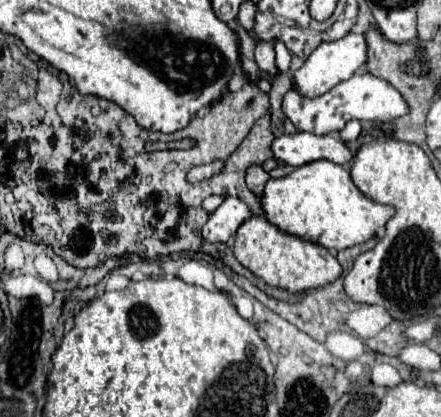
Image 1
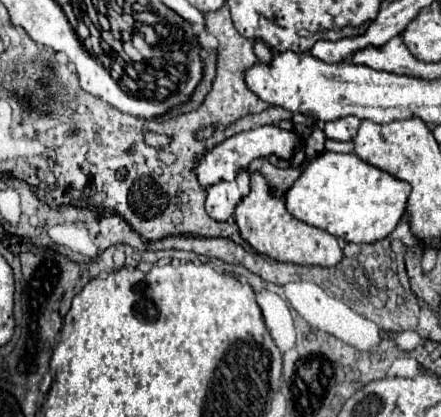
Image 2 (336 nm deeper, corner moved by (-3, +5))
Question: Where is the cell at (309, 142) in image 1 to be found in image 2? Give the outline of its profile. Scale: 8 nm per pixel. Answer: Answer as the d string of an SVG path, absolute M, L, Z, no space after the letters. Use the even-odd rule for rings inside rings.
M264 125L264 127L256 127L256 129L250 129L250 131L242 131L242 133L236 133L228 139L224 139L222 143L214 145L212 149L208 149L204 155L196 157L194 159L194 175L198 179L198 183L202 187L210 187L218 181L230 181L234 179L234 175L248 167L252 159L258 159L258 157L268 157L268 155L278 155L280 159L290 159L300 147L300 137L294 133L294 131L284 131L276 125Z

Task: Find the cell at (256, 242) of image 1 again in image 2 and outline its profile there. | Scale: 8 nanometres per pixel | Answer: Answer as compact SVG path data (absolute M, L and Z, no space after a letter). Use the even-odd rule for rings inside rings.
M258 171L252 173L250 193L242 197L242 201L236 205L234 219L240 227L240 235L252 245L252 249L256 249L260 255L266 255L270 259L296 263L296 265L324 265L324 267L332 267L342 259L342 249L336 237L292 217L286 211L284 197L276 195L274 189Z

